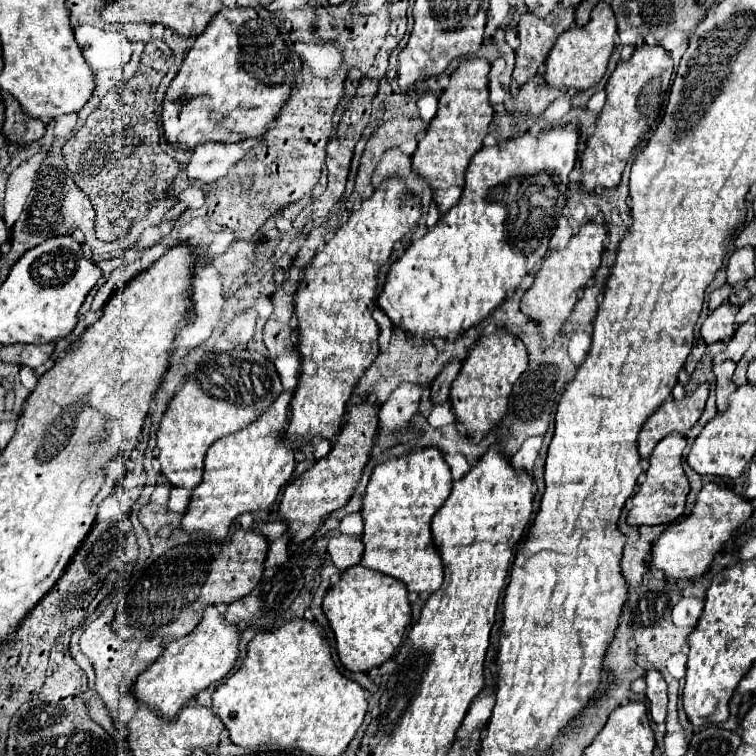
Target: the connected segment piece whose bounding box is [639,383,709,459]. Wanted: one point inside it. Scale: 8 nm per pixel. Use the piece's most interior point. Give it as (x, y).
(673, 415)

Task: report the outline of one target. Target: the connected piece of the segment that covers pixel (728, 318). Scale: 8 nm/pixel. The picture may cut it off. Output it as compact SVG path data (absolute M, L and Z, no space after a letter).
M725 301L721 307L717 307L703 323L701 327L701 335L705 339L705 343L717 343L717 341L727 341L733 337L737 323L735 323L735 315L737 315L739 307L731 305L729 301Z

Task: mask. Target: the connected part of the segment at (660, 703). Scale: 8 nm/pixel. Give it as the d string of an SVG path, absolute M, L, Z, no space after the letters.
M647 671L647 699L649 699L649 711L651 719L655 723L663 723L667 715L667 683L659 671Z

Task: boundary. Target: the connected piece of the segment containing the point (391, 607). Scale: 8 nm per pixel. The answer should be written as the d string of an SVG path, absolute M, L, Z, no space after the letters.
M355 565L341 573L339 583L335 583L323 599L323 611L335 631L341 663L349 671L363 673L393 657L395 649L403 641L407 625L411 623L411 607L405 585L401 585L395 577L365 569L363 565Z

